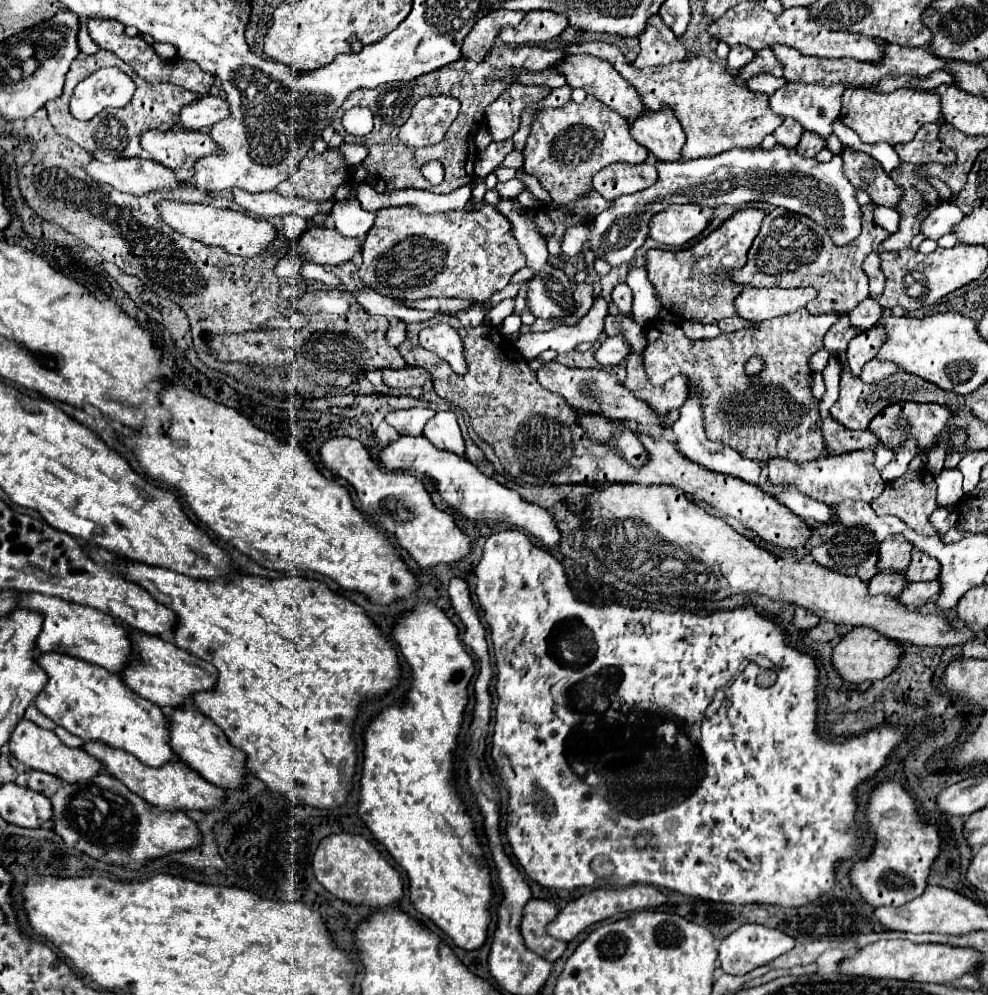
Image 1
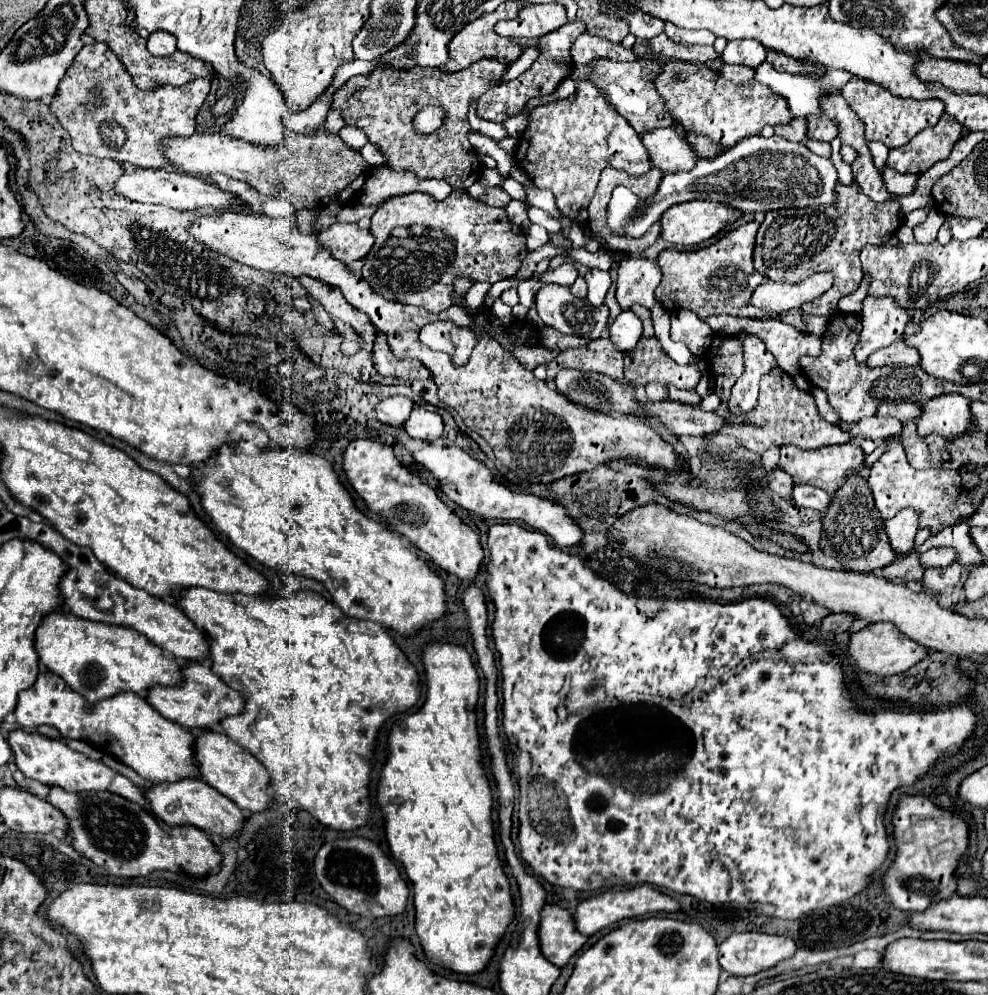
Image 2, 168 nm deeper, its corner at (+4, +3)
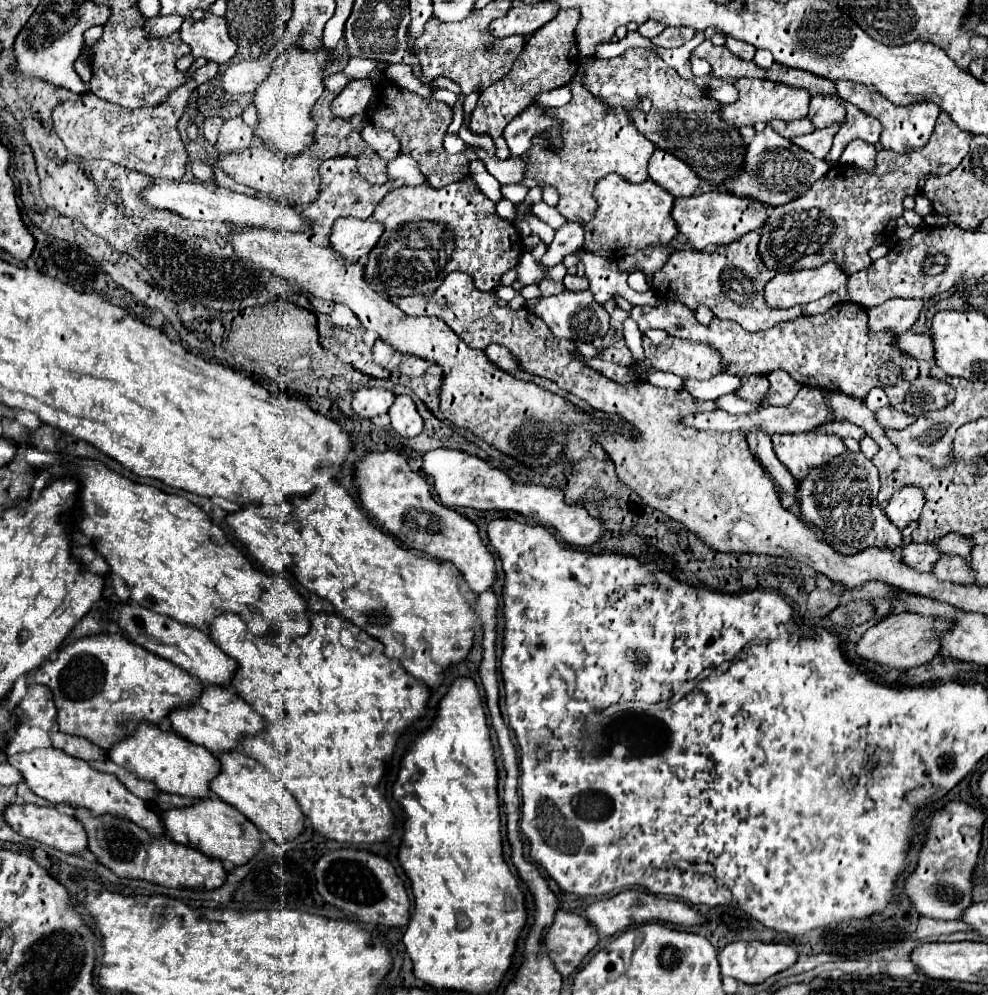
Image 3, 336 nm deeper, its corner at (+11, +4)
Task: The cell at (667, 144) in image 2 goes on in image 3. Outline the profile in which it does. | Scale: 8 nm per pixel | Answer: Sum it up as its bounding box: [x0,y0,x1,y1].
[648,147,702,197]

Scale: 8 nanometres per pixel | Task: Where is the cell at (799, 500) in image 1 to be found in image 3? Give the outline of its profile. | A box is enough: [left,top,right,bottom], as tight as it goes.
[714,395,758,413]

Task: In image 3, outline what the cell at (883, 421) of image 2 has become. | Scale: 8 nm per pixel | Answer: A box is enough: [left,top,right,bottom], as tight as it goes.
[876,407,916,429]

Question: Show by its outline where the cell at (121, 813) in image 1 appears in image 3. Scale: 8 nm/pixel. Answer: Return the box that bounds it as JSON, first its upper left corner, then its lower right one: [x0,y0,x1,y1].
[74,809,226,889]

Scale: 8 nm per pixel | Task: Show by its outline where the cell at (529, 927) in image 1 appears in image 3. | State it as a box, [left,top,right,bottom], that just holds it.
[544,909,598,975]

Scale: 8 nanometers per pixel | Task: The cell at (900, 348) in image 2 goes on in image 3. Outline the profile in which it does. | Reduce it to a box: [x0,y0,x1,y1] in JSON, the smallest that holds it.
[894,331,932,361]

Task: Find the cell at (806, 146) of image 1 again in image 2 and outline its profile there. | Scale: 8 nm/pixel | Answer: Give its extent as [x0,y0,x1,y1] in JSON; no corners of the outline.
[807,114,839,142]

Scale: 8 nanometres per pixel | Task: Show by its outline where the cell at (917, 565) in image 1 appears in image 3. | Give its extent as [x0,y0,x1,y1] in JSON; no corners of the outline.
[936,533,970,557]

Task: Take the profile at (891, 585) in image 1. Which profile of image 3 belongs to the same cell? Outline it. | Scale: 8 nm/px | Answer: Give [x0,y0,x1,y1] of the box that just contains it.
[902,543,940,573]

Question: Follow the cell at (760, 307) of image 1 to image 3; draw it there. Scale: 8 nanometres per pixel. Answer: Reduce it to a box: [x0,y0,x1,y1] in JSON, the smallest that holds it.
[764,263,848,309]

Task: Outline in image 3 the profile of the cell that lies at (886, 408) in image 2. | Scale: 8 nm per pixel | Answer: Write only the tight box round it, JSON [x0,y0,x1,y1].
[866,389,890,411]

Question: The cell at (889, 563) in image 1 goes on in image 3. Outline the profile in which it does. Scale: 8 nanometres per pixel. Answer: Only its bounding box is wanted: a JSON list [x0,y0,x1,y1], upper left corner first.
[884,485,924,531]

